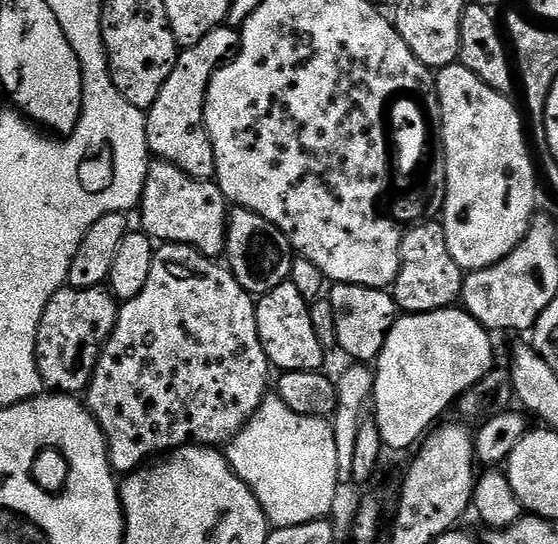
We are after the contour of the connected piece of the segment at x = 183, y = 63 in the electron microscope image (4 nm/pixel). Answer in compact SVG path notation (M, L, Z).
M223 25L179 54L168 81L164 81L164 89L160 89L160 97L156 97L146 117L146 146L151 156L176 165L193 179L210 181L215 178L214 150L204 121L206 94L218 68L229 63L241 46L241 34L230 25Z

